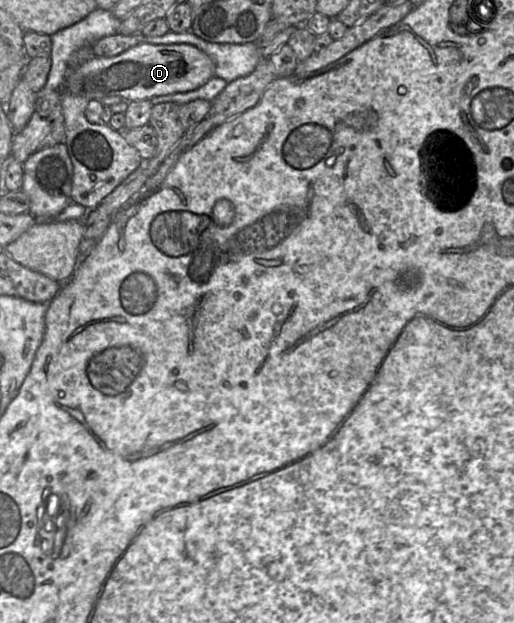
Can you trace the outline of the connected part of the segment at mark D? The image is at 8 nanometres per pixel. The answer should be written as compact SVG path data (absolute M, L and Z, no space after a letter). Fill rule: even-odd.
M146 44L136 46L113 57L95 56L68 69L63 88L88 100L119 96L124 101L139 101L174 93L192 91L215 75L215 64L203 51L188 44Z

